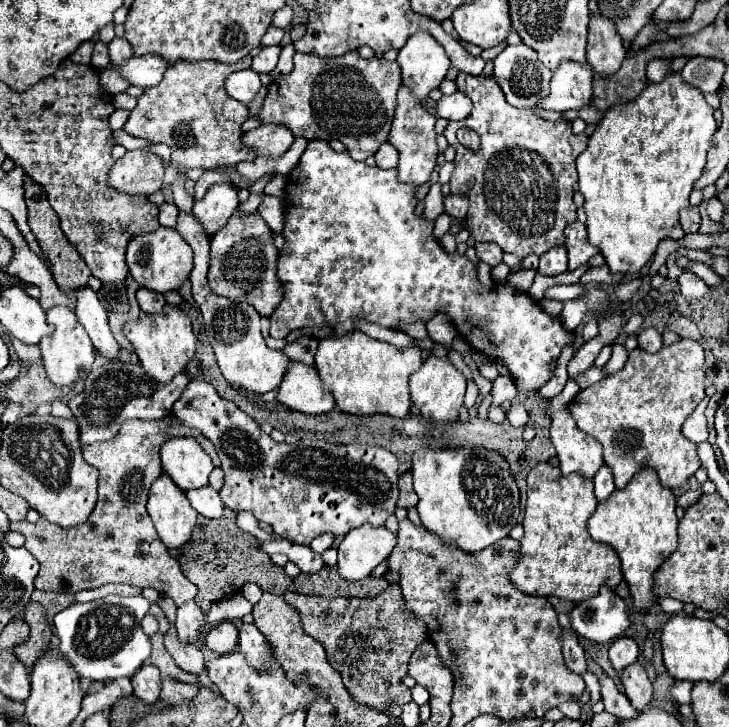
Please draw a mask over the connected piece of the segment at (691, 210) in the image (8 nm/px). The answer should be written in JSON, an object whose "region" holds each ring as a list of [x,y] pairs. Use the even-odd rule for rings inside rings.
{"region":[[[688,207],[680,211],[680,225],[684,233],[696,233],[700,229],[700,211],[698,207]]]}

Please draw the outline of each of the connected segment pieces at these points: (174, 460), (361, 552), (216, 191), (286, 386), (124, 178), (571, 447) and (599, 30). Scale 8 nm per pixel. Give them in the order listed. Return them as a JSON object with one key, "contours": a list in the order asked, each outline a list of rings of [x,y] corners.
{"contours":[[[[172,437],[162,445],[160,457],[164,473],[168,473],[182,491],[208,485],[214,463],[198,441],[190,437]]],[[[364,523],[364,525],[352,529],[342,539],[342,543],[338,547],[338,565],[336,565],[338,573],[348,581],[360,581],[360,579],[368,577],[376,565],[386,561],[394,547],[396,547],[396,535],[392,531],[388,531],[386,527],[374,527],[374,525]]],[[[214,183],[206,195],[194,203],[192,213],[200,219],[206,233],[216,233],[238,207],[238,195],[232,183]]],[[[294,361],[288,365],[276,399],[294,411],[312,415],[328,413],[336,407],[336,401],[332,401],[332,393],[324,389],[324,383],[320,381],[316,369]]],[[[128,151],[108,175],[108,185],[120,193],[152,195],[162,189],[164,167],[150,151]]],[[[544,399],[540,407],[546,409],[546,413],[552,417],[550,441],[556,447],[560,471],[564,475],[580,473],[592,479],[596,471],[604,465],[600,441],[578,429],[578,425],[572,419],[572,413],[568,413],[568,403],[556,409],[552,407],[550,399]]],[[[602,13],[590,15],[590,33],[588,33],[588,63],[596,75],[608,77],[618,71],[624,61],[626,47],[622,37],[616,33],[616,27]]]]}

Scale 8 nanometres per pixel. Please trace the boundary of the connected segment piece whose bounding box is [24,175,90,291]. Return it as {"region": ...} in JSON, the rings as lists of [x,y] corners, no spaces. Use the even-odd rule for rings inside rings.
{"region":[[[24,175],[24,189],[26,189],[26,207],[28,207],[28,225],[36,237],[36,241],[40,243],[42,251],[46,253],[48,261],[52,263],[52,275],[54,275],[54,281],[58,283],[58,287],[62,291],[72,291],[76,287],[84,287],[88,283],[88,277],[90,277],[90,269],[86,265],[86,261],[80,257],[80,253],[76,253],[74,245],[70,245],[70,241],[64,237],[60,225],[58,225],[58,219],[56,219],[56,213],[50,209],[50,203],[46,199],[46,193],[40,185],[36,185],[28,175]]]}

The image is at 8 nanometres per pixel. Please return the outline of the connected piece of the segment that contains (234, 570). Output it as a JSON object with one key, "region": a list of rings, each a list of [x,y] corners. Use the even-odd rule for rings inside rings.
{"region":[[[224,509],[224,515],[220,519],[198,517],[192,539],[180,549],[172,549],[170,553],[180,563],[182,573],[188,577],[188,581],[198,587],[198,595],[194,601],[204,613],[212,603],[240,593],[240,587],[248,583],[248,569],[256,569],[256,565],[264,565],[264,561],[270,561],[270,557],[260,551],[256,537],[236,527],[236,513],[232,509]]]}

